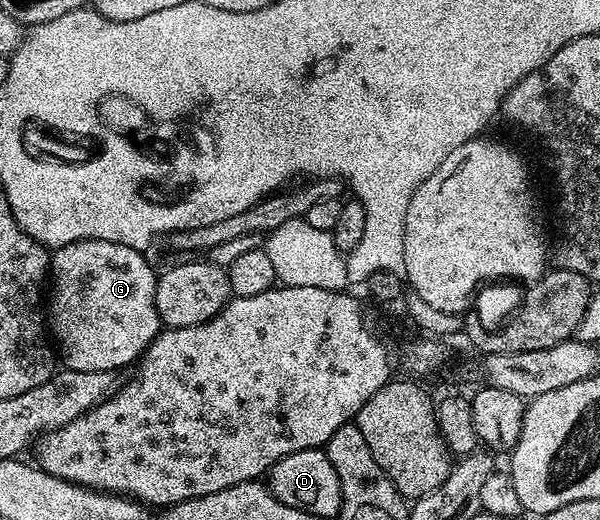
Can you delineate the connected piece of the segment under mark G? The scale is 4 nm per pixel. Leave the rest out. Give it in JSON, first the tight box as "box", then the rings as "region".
{"box":[48,239,162,373],"region":[[[88,239],[79,240],[76,243],[70,243],[68,246],[55,249],[50,256],[50,288],[52,284],[52,296],[50,298],[50,306],[48,305],[48,324],[55,343],[61,348],[58,352],[62,354],[65,362],[63,364],[69,371],[78,373],[100,373],[119,371],[120,368],[129,366],[137,361],[143,355],[145,349],[148,348],[150,342],[161,331],[162,325],[157,307],[154,306],[154,290],[156,289],[157,271],[153,270],[151,264],[146,260],[147,255],[138,251],[134,247],[124,246],[122,243],[106,242],[104,239]]]}

